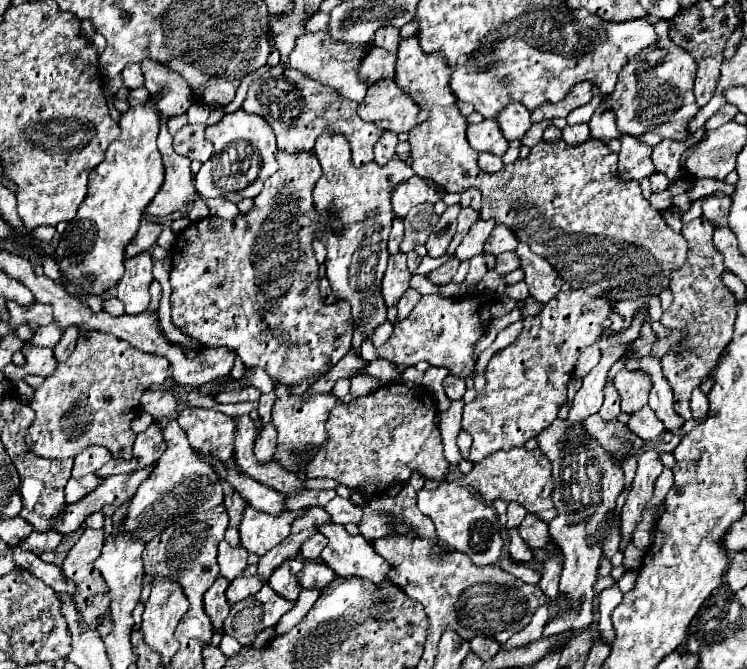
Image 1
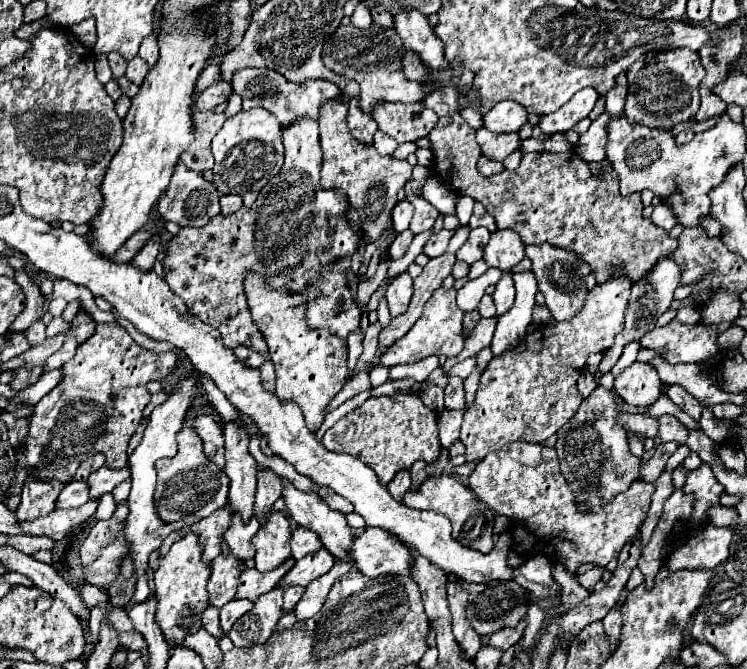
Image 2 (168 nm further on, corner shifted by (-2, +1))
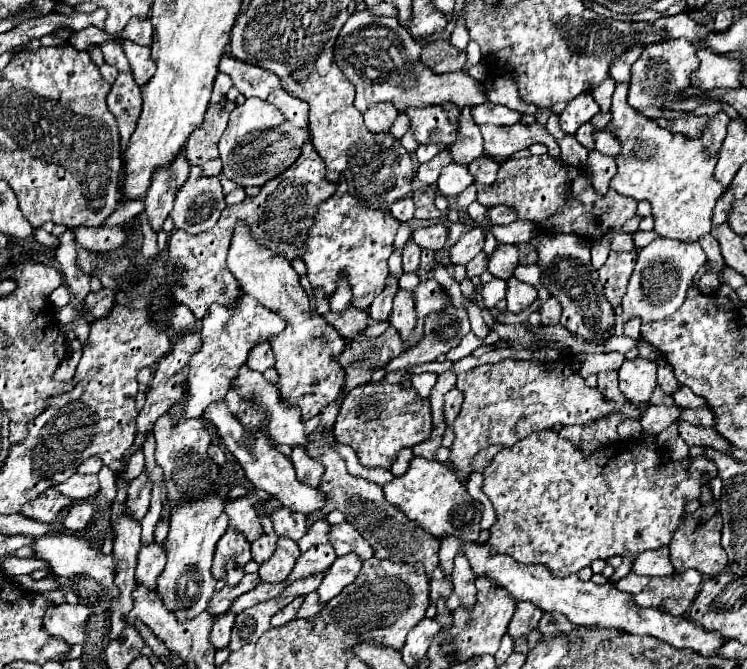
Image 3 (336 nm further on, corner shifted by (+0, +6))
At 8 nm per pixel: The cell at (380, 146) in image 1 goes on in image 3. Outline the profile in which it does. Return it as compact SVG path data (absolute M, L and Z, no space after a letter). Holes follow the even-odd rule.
M387 101L377 103L377 105L369 105L369 109L363 113L365 125L373 133L385 133L385 131L389 131L397 115L399 115L399 111L393 105L389 105Z

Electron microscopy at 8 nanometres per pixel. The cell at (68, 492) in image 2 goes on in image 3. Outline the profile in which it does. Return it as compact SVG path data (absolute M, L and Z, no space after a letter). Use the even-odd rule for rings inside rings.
M53 487L43 493L41 497L25 503L21 507L21 515L25 515L27 519L35 519L41 523L51 523L65 507L69 507L73 501L69 501L69 497L57 493Z

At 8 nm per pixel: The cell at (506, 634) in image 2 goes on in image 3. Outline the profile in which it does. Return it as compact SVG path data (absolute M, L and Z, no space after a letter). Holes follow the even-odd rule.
M529 601L519 603L517 605L517 613L513 615L513 619L509 623L511 639L519 639L523 635L529 635L537 627L541 615L543 615L543 611L537 609L533 603L529 603Z

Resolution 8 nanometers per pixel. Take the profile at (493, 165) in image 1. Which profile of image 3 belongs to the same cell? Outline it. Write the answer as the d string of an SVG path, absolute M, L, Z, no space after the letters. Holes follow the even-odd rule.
M477 157L475 161L471 161L467 165L469 173L473 175L473 181L475 183L481 183L481 185L491 185L497 177L497 169L499 169L499 163L495 163L491 157Z

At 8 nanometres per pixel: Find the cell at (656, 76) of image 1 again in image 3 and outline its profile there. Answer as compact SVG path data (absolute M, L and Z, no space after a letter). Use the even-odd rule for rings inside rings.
M685 38L668 39L645 47L639 61L631 69L629 105L635 109L661 107L667 101L681 101L681 91L689 87L689 75L699 67L697 47Z

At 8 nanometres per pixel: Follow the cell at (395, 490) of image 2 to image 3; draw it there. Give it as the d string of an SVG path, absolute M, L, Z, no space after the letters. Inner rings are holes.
M403 449L403 451L397 455L397 459L393 461L393 465L391 465L393 475L395 475L395 477L399 477L401 473L405 473L405 469L409 467L409 461L411 461L413 457L415 457L415 455L413 455L413 451L411 451L411 449Z

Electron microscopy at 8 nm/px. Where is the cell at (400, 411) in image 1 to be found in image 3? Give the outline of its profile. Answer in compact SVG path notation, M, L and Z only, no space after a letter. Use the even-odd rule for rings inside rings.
M369 383L349 391L345 397L337 421L335 439L341 445L349 445L365 467L391 467L397 453L403 447L415 447L431 435L431 405L429 399L419 397L413 387Z

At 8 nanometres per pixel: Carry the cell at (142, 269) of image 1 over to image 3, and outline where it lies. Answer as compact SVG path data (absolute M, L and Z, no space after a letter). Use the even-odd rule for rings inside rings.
M181 149L177 161L173 161L169 169L157 169L157 173L153 173L153 183L145 197L145 213L155 231L161 231L163 221L173 209L177 189L181 189L181 185L189 179L189 171L191 165L185 157L185 149Z

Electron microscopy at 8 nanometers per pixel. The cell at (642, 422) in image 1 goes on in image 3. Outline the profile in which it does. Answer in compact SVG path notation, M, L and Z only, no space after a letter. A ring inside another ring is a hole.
M679 421L679 437L685 439L687 445L711 447L711 449L721 451L721 453L729 453L729 449L731 449L731 443L727 443L715 429L687 425L685 421Z

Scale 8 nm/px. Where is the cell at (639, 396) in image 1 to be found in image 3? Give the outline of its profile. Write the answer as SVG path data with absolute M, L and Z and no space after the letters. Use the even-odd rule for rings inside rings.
M649 359L625 361L619 369L619 389L635 405L647 403L657 387L657 367Z

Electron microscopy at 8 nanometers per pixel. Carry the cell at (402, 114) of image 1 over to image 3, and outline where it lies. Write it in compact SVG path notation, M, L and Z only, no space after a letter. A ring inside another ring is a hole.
M441 107L407 109L405 115L411 119L411 129L419 143L443 143L451 147L459 137L459 127L449 121Z

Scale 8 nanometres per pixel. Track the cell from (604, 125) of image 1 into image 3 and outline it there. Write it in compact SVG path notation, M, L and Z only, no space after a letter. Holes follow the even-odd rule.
M633 43L629 49L625 49L625 53L621 57L617 57L611 65L609 65L609 75L621 83L621 81L629 81L631 77L631 65L639 59L639 55L643 53L645 45L641 43Z

